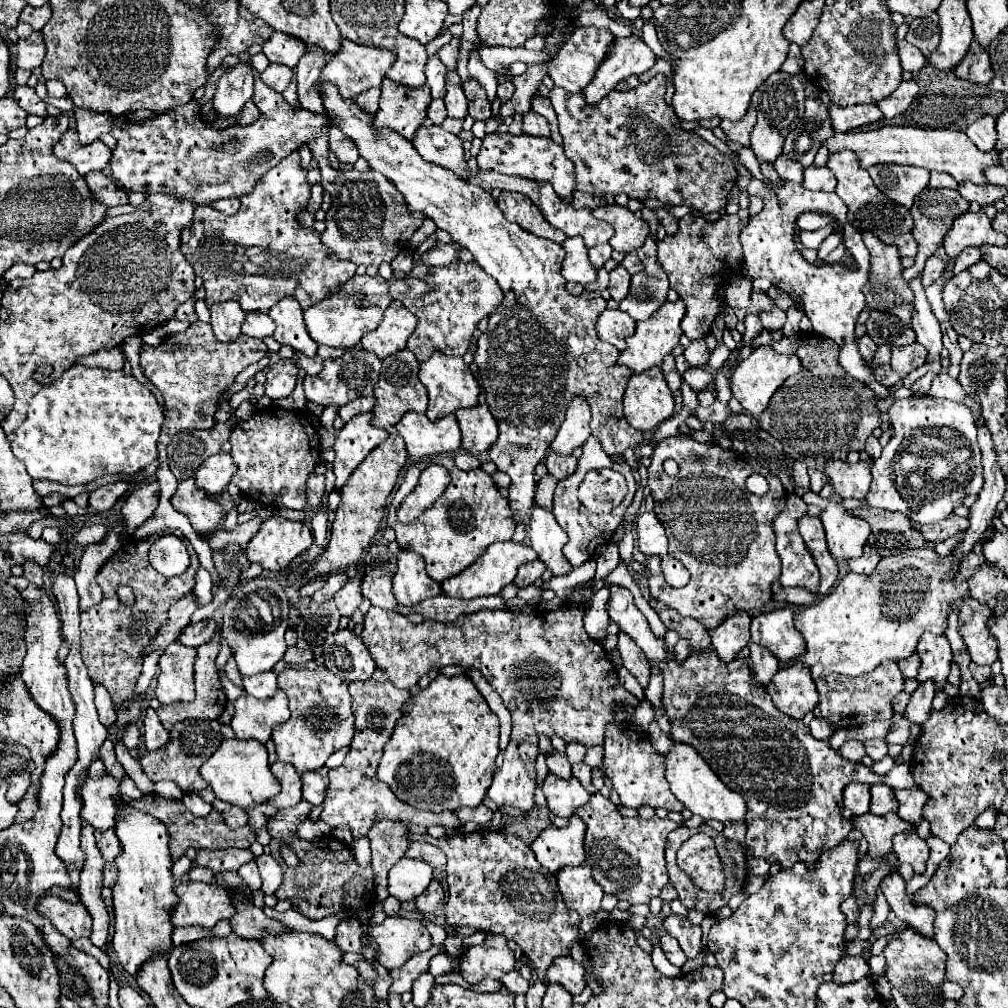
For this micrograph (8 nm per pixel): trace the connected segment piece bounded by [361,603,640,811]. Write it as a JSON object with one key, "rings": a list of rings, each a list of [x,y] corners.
{"rings":[[[563,603],[555,611],[523,615],[505,609],[481,609],[471,615],[459,615],[451,623],[441,621],[423,621],[419,625],[411,623],[407,617],[399,615],[397,611],[385,611],[378,607],[371,607],[365,615],[365,629],[361,639],[365,641],[367,649],[371,651],[377,669],[385,671],[389,681],[397,689],[411,689],[419,683],[419,679],[429,673],[431,669],[441,669],[445,665],[459,665],[463,669],[479,669],[493,691],[501,697],[503,705],[509,709],[513,717],[513,731],[511,741],[503,753],[503,765],[495,773],[493,783],[487,795],[497,805],[511,805],[521,811],[531,811],[535,807],[533,791],[537,783],[535,775],[535,759],[539,755],[539,737],[551,739],[559,735],[567,745],[581,743],[585,747],[603,745],[605,725],[613,721],[617,705],[631,705],[636,707],[640,701],[625,691],[625,687],[617,679],[617,667],[607,659],[605,649],[601,643],[593,641],[585,627],[583,627],[585,605],[569,605]]]}

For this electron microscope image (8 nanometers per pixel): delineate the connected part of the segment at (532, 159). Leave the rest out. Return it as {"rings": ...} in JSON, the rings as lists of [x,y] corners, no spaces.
{"rings":[[[491,133],[485,135],[481,151],[477,155],[479,169],[485,171],[497,171],[505,175],[515,175],[523,179],[533,179],[537,183],[551,183],[555,193],[559,197],[569,197],[575,191],[575,167],[573,163],[565,157],[561,145],[555,145],[547,137],[533,137],[533,135],[499,135]]]}

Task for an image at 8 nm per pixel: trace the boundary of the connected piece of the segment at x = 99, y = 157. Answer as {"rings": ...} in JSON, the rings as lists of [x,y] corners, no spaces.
{"rings":[[[69,129],[55,145],[53,153],[57,159],[71,163],[81,175],[91,171],[103,171],[109,165],[111,149],[101,141],[93,141],[93,145],[81,145],[77,141],[77,131]]]}

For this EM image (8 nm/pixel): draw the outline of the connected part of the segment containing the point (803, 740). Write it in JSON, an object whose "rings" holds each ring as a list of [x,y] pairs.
{"rings":[[[609,585],[611,595],[607,601],[609,619],[619,625],[647,655],[649,663],[659,665],[665,679],[663,689],[663,705],[667,717],[671,721],[671,733],[677,743],[687,743],[697,749],[697,753],[707,761],[707,765],[717,773],[717,777],[735,793],[741,793],[747,803],[747,853],[751,857],[761,857],[767,863],[777,863],[781,869],[793,867],[797,861],[805,863],[807,869],[819,861],[825,849],[835,847],[845,841],[849,831],[853,829],[851,821],[843,817],[843,789],[853,783],[881,783],[883,777],[873,773],[863,763],[853,763],[843,759],[839,751],[835,751],[829,741],[819,741],[811,735],[809,725],[803,721],[791,719],[781,713],[765,687],[753,677],[747,659],[735,659],[731,663],[721,661],[713,649],[707,653],[691,653],[683,665],[679,665],[673,657],[667,659],[665,639],[659,639],[651,633],[645,615],[635,607],[635,599],[629,589],[619,585]]]}

